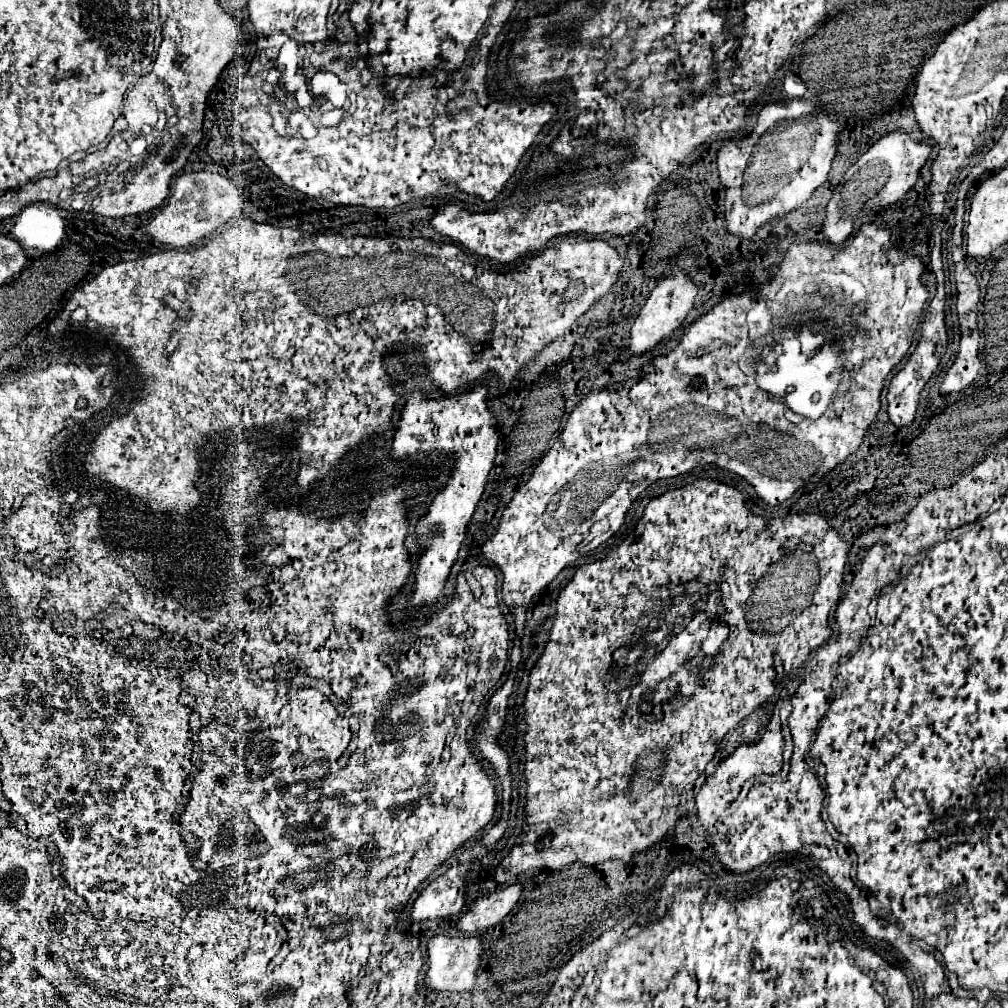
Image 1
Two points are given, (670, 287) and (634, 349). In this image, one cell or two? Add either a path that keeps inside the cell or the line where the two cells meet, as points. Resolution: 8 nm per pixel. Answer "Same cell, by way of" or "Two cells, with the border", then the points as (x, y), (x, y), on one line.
Same cell, by way of (649, 311)

